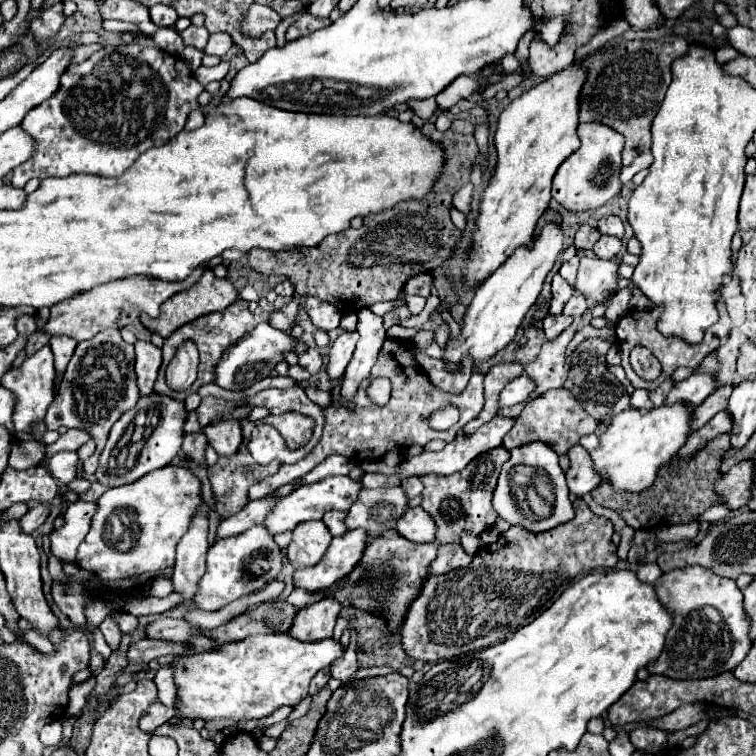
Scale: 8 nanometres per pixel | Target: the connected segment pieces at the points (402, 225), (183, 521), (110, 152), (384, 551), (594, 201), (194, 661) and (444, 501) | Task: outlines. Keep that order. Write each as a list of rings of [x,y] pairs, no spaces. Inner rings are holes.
[[[453,120],[449,130],[439,132],[435,126],[425,124],[421,126],[423,134],[427,134],[429,138],[433,138],[435,142],[439,142],[445,148],[447,154],[447,162],[443,168],[443,176],[439,178],[439,182],[435,184],[433,192],[423,200],[407,200],[407,202],[399,202],[393,210],[385,210],[373,216],[367,216],[363,220],[363,226],[359,230],[347,228],[341,234],[333,234],[327,236],[319,246],[315,248],[305,248],[305,250],[281,250],[281,252],[271,252],[271,250],[251,250],[249,252],[249,266],[261,274],[281,274],[287,276],[289,280],[293,280],[295,284],[295,292],[297,296],[317,296],[323,302],[333,302],[339,304],[339,312],[341,314],[353,314],[361,308],[367,308],[371,304],[383,302],[383,300],[393,300],[401,294],[403,284],[423,272],[431,272],[437,266],[441,266],[457,248],[457,244],[461,242],[461,232],[453,226],[451,222],[451,208],[453,208],[453,194],[457,188],[461,188],[465,182],[469,182],[469,174],[473,170],[473,162],[479,156],[479,148],[473,136],[475,126],[469,120]]]
[[[173,464],[145,474],[145,478],[133,482],[133,486],[107,490],[97,500],[91,530],[77,550],[75,564],[101,580],[121,580],[145,572],[157,574],[173,568],[175,546],[201,504],[201,480],[189,468]]]
[[[107,44],[83,64],[71,64],[67,72],[61,76],[59,90],[49,100],[45,100],[43,104],[27,112],[21,126],[39,142],[39,148],[25,164],[13,170],[11,184],[15,188],[23,188],[31,178],[43,180],[49,176],[69,176],[77,172],[101,174],[101,176],[113,176],[113,178],[121,176],[129,166],[135,164],[135,160],[143,152],[147,152],[153,146],[163,146],[165,142],[169,142],[167,138],[173,138],[185,126],[189,112],[199,108],[197,98],[201,92],[203,92],[203,86],[193,78],[193,72],[179,56],[169,54],[169,66],[167,66],[167,52],[159,50],[157,46]],[[111,72],[119,72],[121,76],[119,84],[117,80],[107,80],[107,74]],[[137,76],[143,80],[143,92],[135,98],[135,90],[129,90],[129,86]]]
[[[387,530],[383,536],[371,540],[367,544],[367,550],[361,558],[361,562],[355,566],[355,570],[349,574],[349,584],[341,588],[335,594],[309,594],[301,588],[295,588],[287,602],[301,608],[305,604],[313,604],[325,596],[335,596],[339,602],[355,604],[363,610],[371,610],[381,614],[389,622],[389,630],[397,630],[403,624],[403,618],[407,614],[409,604],[417,598],[421,592],[423,580],[427,578],[427,568],[437,556],[437,544],[413,544],[407,538],[401,538],[395,530]],[[373,574],[373,582],[371,582]]]
[[[587,122],[581,124],[577,130],[581,138],[581,148],[573,152],[557,170],[553,178],[553,198],[567,210],[571,212],[581,212],[589,208],[599,208],[603,206],[609,198],[619,194],[621,182],[619,182],[619,172],[621,172],[621,150],[623,150],[623,136],[617,130],[609,130],[609,126],[601,126],[597,122]],[[601,168],[609,168],[609,178],[607,182],[599,184],[595,176],[599,176]]]
[[[263,634],[229,642],[219,650],[183,656],[175,662],[177,702],[183,718],[189,720],[259,720],[271,716],[285,704],[299,704],[307,696],[313,676],[327,668],[335,658],[343,656],[343,652],[343,644],[333,638],[321,642],[297,642],[291,634]]]
[[[499,446],[485,454],[479,454],[475,460],[471,460],[461,472],[455,472],[451,476],[441,474],[425,474],[421,476],[423,482],[423,502],[421,506],[435,518],[439,532],[437,540],[441,544],[459,542],[459,534],[463,530],[479,536],[483,530],[489,530],[491,524],[497,520],[497,512],[491,506],[491,496],[497,484],[497,476],[501,470],[501,464],[509,460],[509,450]]]

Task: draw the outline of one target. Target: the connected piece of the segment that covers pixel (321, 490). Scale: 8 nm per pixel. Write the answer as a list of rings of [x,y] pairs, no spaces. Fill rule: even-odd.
[[[331,476],[331,478],[323,478],[323,480],[309,484],[309,486],[301,486],[297,490],[293,490],[289,496],[285,496],[277,502],[275,510],[267,516],[265,526],[269,528],[271,534],[279,534],[279,532],[285,532],[285,530],[293,530],[301,522],[321,520],[323,514],[329,512],[329,510],[349,512],[349,506],[357,500],[357,494],[361,490],[363,490],[363,484],[349,478],[349,476]]]

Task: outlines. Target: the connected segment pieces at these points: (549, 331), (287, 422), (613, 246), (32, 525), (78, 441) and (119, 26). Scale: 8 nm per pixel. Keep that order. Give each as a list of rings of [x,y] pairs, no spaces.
[[[561,314],[561,316],[545,316],[545,320],[543,320],[543,330],[545,330],[545,338],[555,338],[555,336],[559,336],[565,328],[569,328],[571,326],[571,322],[573,322],[573,318],[571,316],[565,316],[565,314]]]
[[[303,414],[267,416],[261,422],[275,426],[291,450],[301,448],[305,442],[309,442],[309,438],[313,436],[313,426],[315,426],[313,418],[305,418]]]
[[[601,236],[599,240],[597,240],[597,244],[593,246],[593,252],[599,256],[599,258],[605,258],[605,260],[609,260],[609,258],[613,258],[613,256],[617,256],[619,252],[621,252],[621,248],[623,248],[623,244],[621,244],[621,238],[613,238],[613,236]]]
[[[33,506],[21,520],[19,520],[19,528],[25,534],[33,534],[49,516],[51,508],[49,506]]]
[[[67,430],[55,444],[47,446],[47,454],[45,460],[51,458],[51,454],[55,452],[65,452],[65,450],[77,450],[81,444],[85,444],[89,440],[89,434],[83,430]]]
[[[104,20],[103,27],[110,32],[124,33],[131,32],[133,34],[138,34],[139,36],[145,36],[143,32],[140,32],[136,25],[129,22],[122,22],[116,20]]]

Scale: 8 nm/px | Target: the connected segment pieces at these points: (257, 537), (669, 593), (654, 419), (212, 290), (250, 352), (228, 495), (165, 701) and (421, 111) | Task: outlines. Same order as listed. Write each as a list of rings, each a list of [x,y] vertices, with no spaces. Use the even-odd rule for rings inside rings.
[[[255,524],[253,528],[217,540],[207,552],[207,572],[199,582],[199,592],[195,594],[195,606],[201,610],[219,610],[229,602],[263,590],[269,582],[277,578],[283,568],[285,552],[275,542],[263,524]]]
[[[689,566],[663,574],[655,582],[657,596],[673,612],[675,624],[667,634],[663,654],[647,666],[651,674],[669,678],[711,678],[725,670],[733,670],[751,650],[749,616],[743,612],[743,592],[735,580],[721,578],[703,566]],[[695,674],[695,676],[677,676]]]
[[[675,402],[671,406],[659,406],[651,410],[623,410],[611,420],[611,426],[605,430],[605,434],[599,436],[599,448],[589,452],[595,462],[595,470],[603,478],[611,480],[613,488],[619,492],[641,492],[649,488],[655,482],[659,468],[669,464],[689,440],[693,410],[695,408],[689,408],[689,402]]]
[[[203,266],[203,274],[201,278],[195,282],[195,286],[191,286],[189,290],[183,290],[181,294],[175,294],[173,298],[167,298],[163,304],[161,304],[161,314],[157,318],[149,318],[147,314],[141,314],[141,322],[153,330],[153,332],[159,332],[163,338],[167,338],[173,330],[177,330],[179,326],[199,318],[199,316],[205,316],[205,314],[211,314],[211,312],[219,312],[219,310],[225,310],[229,304],[233,304],[237,300],[237,288],[227,280],[227,278],[215,278],[213,270],[209,266]]]
[[[267,322],[257,324],[253,332],[245,334],[245,338],[241,338],[239,342],[235,342],[233,346],[229,346],[223,354],[223,358],[217,364],[217,384],[225,390],[235,390],[235,392],[243,392],[247,388],[251,388],[251,384],[257,384],[259,380],[267,378],[271,374],[271,370],[279,364],[285,362],[285,354],[287,352],[295,352],[297,346],[297,338],[275,330],[273,326],[269,326]]]
[[[241,420],[241,426],[243,426],[243,444],[241,444],[241,450],[233,458],[219,456],[217,464],[211,466],[211,468],[207,468],[209,482],[211,482],[211,488],[213,488],[213,496],[215,496],[215,508],[217,508],[217,512],[219,512],[221,518],[231,518],[237,512],[241,512],[241,508],[247,504],[247,492],[249,492],[249,488],[255,482],[259,482],[261,478],[273,476],[281,468],[281,462],[271,462],[267,466],[261,466],[261,464],[253,462],[251,452],[247,448],[247,443],[251,440],[251,430],[255,428],[255,422]]]
[[[162,665],[156,672],[154,682],[158,689],[158,696],[161,703],[177,715],[175,710],[176,687],[173,680],[173,667],[170,665]]]
[[[425,98],[421,102],[407,102],[407,106],[413,108],[415,114],[421,116],[421,118],[425,118],[425,120],[435,114],[435,98]]]

